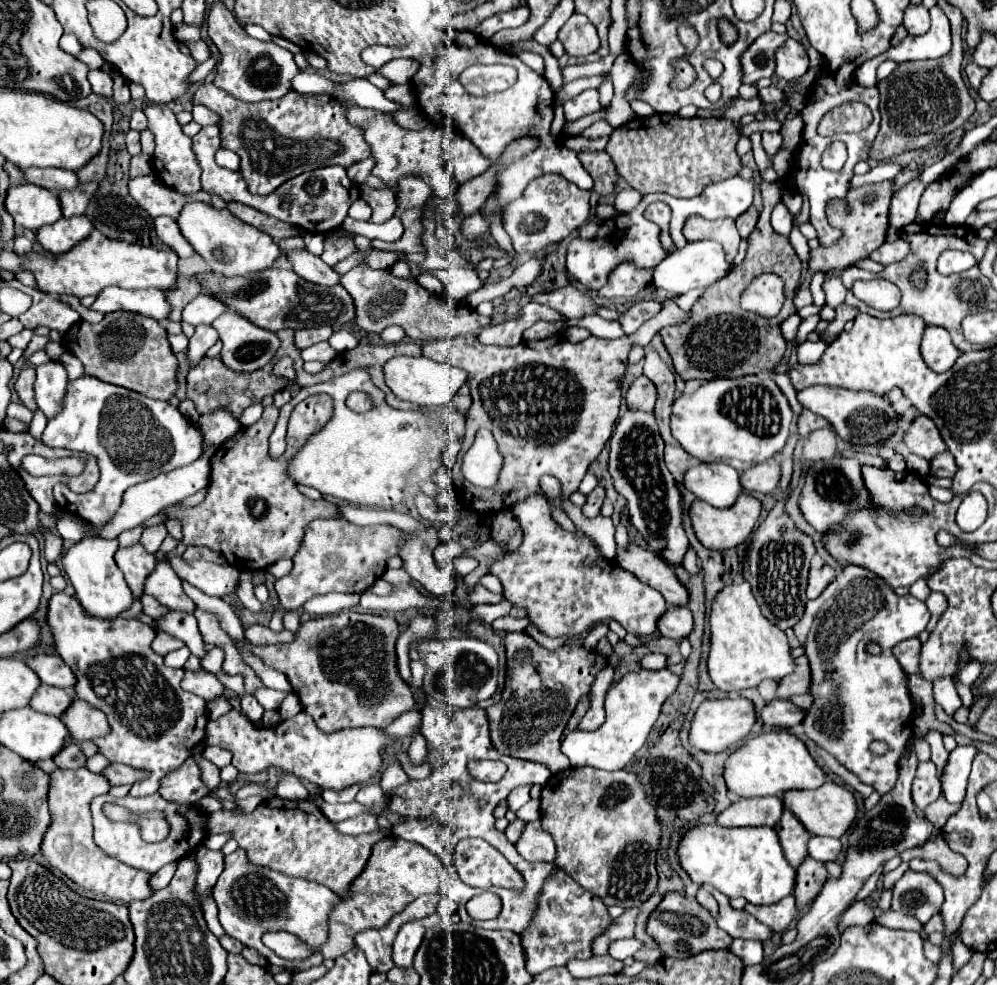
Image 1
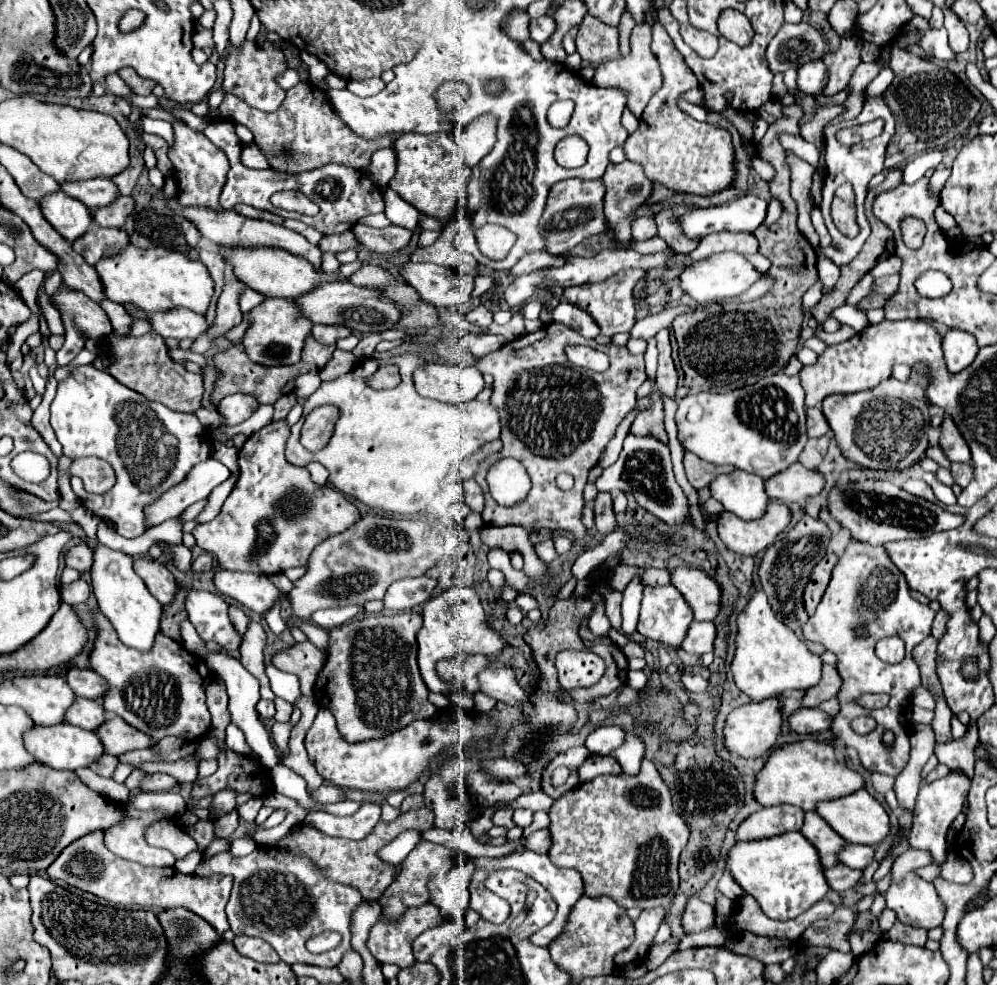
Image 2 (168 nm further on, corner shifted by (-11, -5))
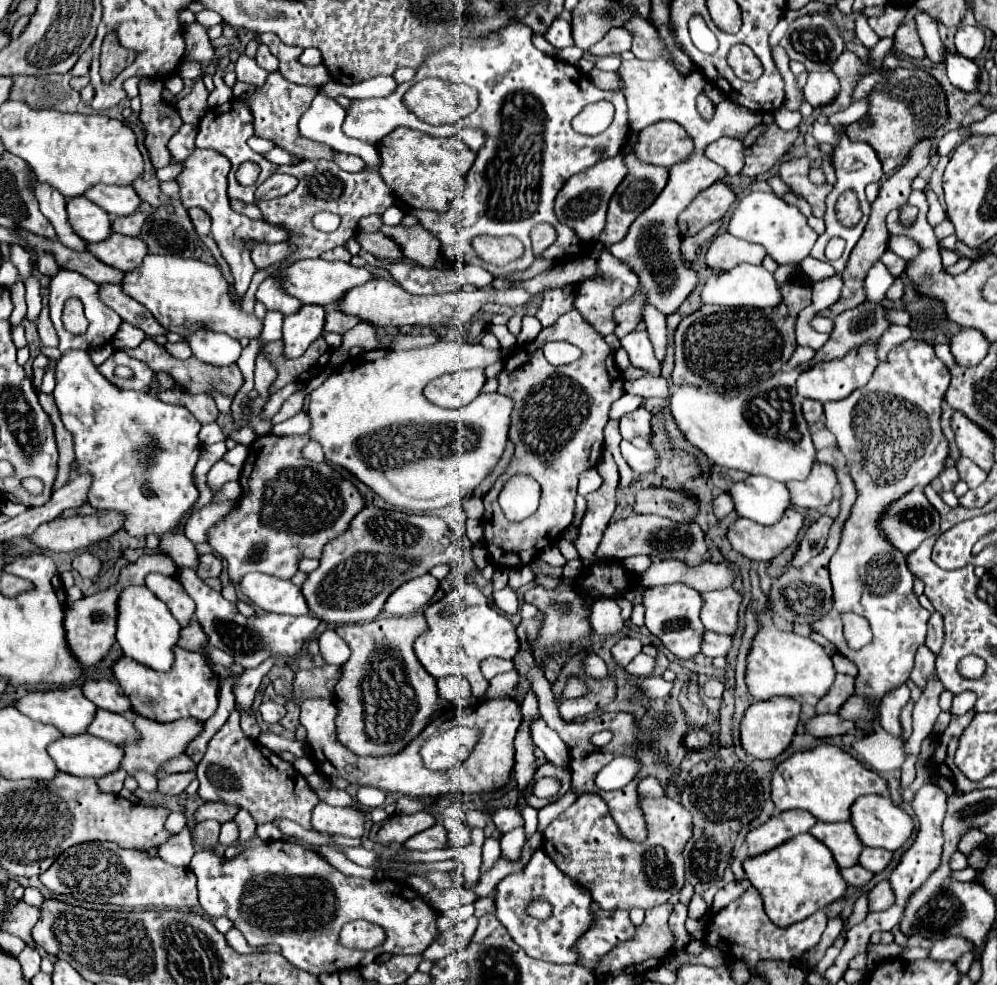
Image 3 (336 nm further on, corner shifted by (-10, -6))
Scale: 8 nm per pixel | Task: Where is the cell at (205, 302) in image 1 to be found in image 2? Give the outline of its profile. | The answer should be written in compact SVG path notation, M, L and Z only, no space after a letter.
M245 287L243 297L239 297L239 307L243 309L243 313L249 313L251 307L257 307L261 301L263 301L263 297L257 291L253 291L251 287Z

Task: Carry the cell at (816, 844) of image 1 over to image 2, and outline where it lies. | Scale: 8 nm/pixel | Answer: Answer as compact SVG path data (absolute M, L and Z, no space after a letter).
M847 843L839 851L839 863L847 865L851 869L865 869L871 859L873 859L873 847L869 847L869 845Z

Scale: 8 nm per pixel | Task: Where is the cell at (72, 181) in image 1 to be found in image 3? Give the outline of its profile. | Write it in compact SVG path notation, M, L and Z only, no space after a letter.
M96 184L86 192L86 198L90 198L94 204L104 208L110 216L130 216L138 212L142 200L136 194L132 186L106 186Z

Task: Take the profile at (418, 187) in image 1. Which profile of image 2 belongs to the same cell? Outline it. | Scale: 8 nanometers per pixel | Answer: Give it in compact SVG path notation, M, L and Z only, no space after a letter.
M405 133L393 143L393 147L397 151L399 163L395 177L389 181L389 187L397 191L399 197L413 205L419 213L439 217L449 223L457 195L465 191L471 175L455 145L455 137L451 137L451 133Z

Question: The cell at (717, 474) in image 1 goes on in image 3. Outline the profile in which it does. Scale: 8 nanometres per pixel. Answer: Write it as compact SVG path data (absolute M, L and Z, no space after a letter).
M750 476L738 482L728 492L736 504L736 512L758 524L774 524L790 506L790 492L786 484L766 476Z

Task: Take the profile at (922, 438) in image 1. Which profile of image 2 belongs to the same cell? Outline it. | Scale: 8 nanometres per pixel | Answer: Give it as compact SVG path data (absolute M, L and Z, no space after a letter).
M945 417L943 423L941 423L939 447L943 449L943 453L945 453L945 457L949 461L961 461L961 463L969 463L971 461L969 447L965 443L965 439L961 437L959 429L955 427L955 423L951 421L951 417Z

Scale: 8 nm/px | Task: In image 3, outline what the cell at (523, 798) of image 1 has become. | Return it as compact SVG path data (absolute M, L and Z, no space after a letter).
M516 828L516 830L510 830L508 834L502 836L500 840L500 850L502 850L502 858L506 860L518 860L520 854L522 854L522 848L526 844L526 838L524 838L524 828Z

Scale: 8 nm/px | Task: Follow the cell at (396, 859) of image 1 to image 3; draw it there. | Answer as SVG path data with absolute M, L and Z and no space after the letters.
M438 822L436 826L432 826L430 830L424 830L422 834L416 834L414 838L408 838L404 842L404 848L408 850L434 850L434 848L448 848L446 840L446 828Z

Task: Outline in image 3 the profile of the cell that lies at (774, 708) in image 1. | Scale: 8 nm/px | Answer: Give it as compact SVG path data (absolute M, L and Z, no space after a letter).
M818 714L806 724L806 732L816 736L816 738L832 738L832 736L842 736L846 732L854 730L854 722L848 722L840 718L838 714Z

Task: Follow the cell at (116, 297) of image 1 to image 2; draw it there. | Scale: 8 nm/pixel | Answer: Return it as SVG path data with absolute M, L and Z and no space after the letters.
M171 309L171 313L147 313L151 317L149 325L153 327L155 333L161 337L175 337L175 339L185 339L193 337L197 339L209 325L199 313L191 313L187 309Z

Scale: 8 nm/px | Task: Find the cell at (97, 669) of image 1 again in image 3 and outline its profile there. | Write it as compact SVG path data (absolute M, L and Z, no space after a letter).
M176 648L176 660L170 672L150 670L124 656L114 664L114 676L126 696L132 700L134 712L158 722L172 722L188 716L208 720L218 708L218 676L200 654L182 648Z

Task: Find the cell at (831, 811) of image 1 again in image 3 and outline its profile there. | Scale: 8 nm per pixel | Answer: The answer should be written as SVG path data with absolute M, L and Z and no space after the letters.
M862 796L852 806L852 826L864 846L898 850L914 832L912 818L884 796Z

